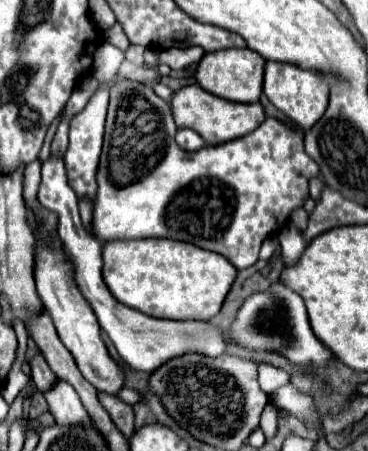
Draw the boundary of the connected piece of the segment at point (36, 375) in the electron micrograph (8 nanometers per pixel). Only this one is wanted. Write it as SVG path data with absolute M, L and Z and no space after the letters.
M34 357L32 363L30 363L30 367L32 367L30 377L32 377L32 381L34 381L34 385L38 387L40 393L50 391L58 383L56 373L48 367L48 363L46 363L44 357Z

